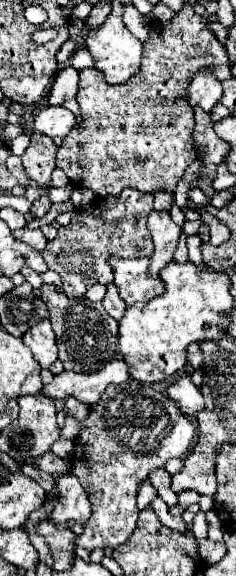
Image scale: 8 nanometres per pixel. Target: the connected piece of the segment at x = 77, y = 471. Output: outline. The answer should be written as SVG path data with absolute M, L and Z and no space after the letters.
M129 378L121 384L109 384L99 402L89 406L89 414L79 420L81 434L75 438L71 470L87 488L91 518L83 532L73 540L85 550L117 548L129 540L133 522L139 518L137 490L151 470L163 468L171 458L183 458L193 440L195 428L181 414L173 400L151 386Z

